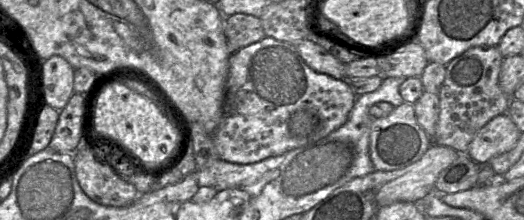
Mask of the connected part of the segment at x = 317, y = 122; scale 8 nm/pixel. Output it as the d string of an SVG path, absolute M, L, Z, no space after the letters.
M265 36L232 53L229 58L223 117L212 134L218 158L249 164L316 142L346 122L356 98L347 79L336 79L310 68L300 55L296 43Z

